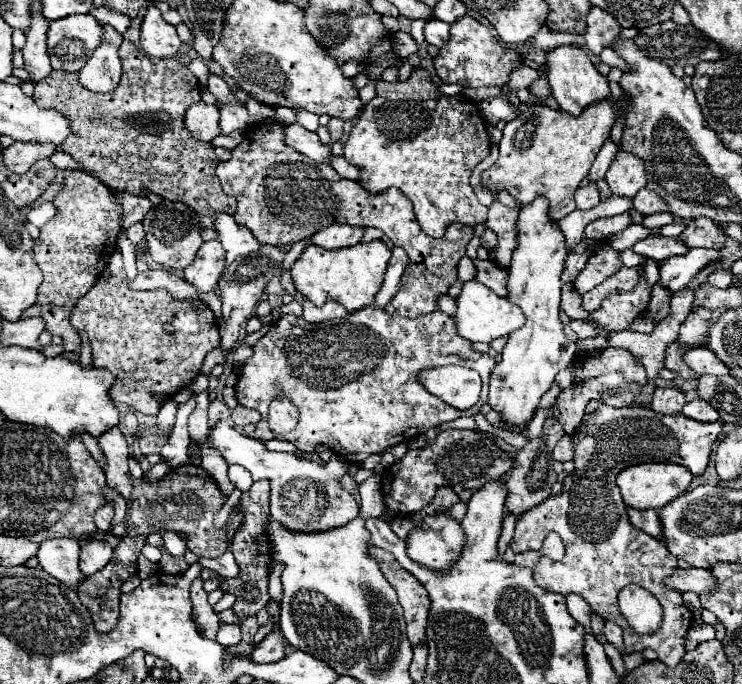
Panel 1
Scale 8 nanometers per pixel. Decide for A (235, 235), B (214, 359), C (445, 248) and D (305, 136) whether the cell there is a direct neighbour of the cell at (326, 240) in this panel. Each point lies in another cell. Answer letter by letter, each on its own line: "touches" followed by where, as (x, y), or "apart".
A: apart
B: apart
C: touches (333, 224)
D: apart

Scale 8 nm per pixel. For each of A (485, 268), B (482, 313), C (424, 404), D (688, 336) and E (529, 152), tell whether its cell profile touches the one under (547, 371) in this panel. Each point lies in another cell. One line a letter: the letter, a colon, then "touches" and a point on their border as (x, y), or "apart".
A: touches (506, 282)
B: touches (522, 312)
C: touches (488, 383)
D: apart
E: touches (548, 202)

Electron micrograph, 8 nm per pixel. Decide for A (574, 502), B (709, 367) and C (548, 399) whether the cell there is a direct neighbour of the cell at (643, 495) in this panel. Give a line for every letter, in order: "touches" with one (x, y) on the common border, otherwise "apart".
A: touches (646, 462)
B: apart
C: apart

